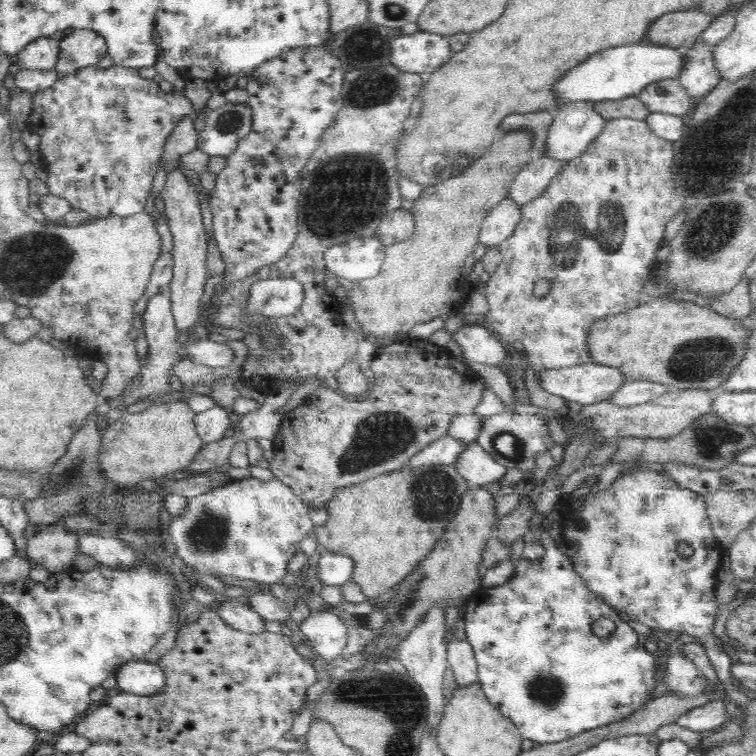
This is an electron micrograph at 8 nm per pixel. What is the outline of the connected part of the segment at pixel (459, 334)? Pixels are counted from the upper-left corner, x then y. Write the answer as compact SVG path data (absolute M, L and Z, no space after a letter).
M478 322L472 323L471 325L465 325L452 334L451 338L454 339L454 341L458 343L458 347L462 349L461 360L464 364L468 364L468 366L470 361L481 362L482 364L488 365L498 365L507 356L507 345L498 341L494 332L492 332L485 323Z

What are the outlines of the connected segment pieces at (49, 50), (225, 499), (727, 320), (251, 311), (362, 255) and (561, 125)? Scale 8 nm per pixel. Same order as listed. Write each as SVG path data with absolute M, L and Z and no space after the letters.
M52 37L37 38L15 54L20 70L53 70L61 50L59 40Z
M252 477L233 480L228 485L188 498L186 512L182 516L167 519L167 536L176 545L176 555L200 574L234 576L264 584L281 583L286 576L288 562L301 552L302 540L313 530L310 508L294 492L278 480L262 481Z
M657 297L647 299L640 306L626 312L594 322L586 341L591 362L618 367L625 382L652 381L669 386L672 390L708 390L714 394L720 384L728 380L730 370L734 370L734 366L738 366L748 352L751 329L743 325L742 320L720 315L707 306Z
M292 277L258 280L248 290L248 315L287 317L303 305L305 292L302 284Z
M376 234L353 238L328 248L324 255L324 266L336 276L344 275L353 282L372 278L382 268L385 247Z
M594 101L569 102L558 109L558 113L549 128L546 146L540 155L565 161L580 156L588 148L590 142L602 132L607 121L602 115L594 111Z

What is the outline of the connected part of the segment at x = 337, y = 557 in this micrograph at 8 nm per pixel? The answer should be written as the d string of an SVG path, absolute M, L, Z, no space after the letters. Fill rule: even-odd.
M324 550L317 570L319 579L323 584L342 586L352 578L354 560L346 554L334 554Z

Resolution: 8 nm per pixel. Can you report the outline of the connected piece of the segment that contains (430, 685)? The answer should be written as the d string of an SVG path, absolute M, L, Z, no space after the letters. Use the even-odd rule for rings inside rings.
M434 606L426 614L424 620L418 624L396 648L392 648L386 656L396 658L406 672L418 683L418 687L424 692L428 705L427 728L436 728L443 717L445 707L445 695L443 692L444 673L447 671L447 643L445 641L446 623L444 620L444 608Z

